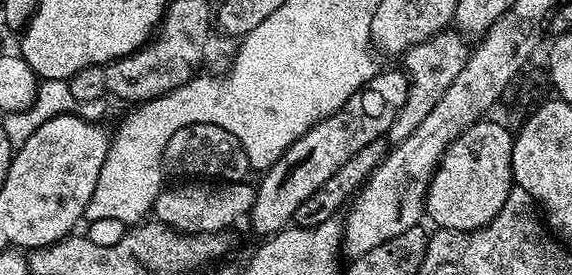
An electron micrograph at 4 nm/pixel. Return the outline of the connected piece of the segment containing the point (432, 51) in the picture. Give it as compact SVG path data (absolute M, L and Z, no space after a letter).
M442 31L409 48L403 55L403 72L409 77L409 90L407 91L407 103L399 110L399 115L395 115L395 123L391 123L387 137L390 142L396 143L407 139L423 119L427 119L427 114L435 108L435 103L443 99L443 91L455 83L455 75L463 71L463 63L469 57L470 48L466 45L466 38L457 31Z

